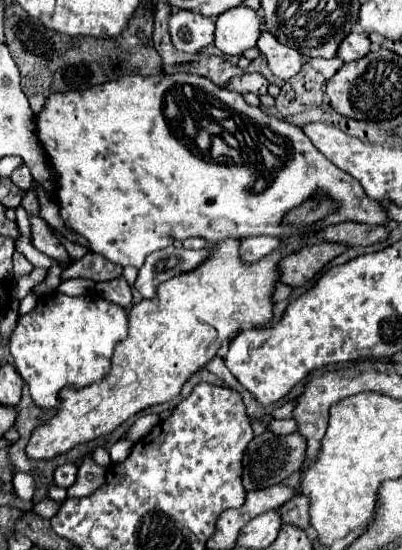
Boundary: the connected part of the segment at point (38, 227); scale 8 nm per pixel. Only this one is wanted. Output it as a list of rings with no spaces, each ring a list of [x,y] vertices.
[[[30,216],[30,224],[32,224],[32,244],[40,252],[44,252],[52,260],[56,260],[60,264],[60,268],[68,268],[72,264],[72,258],[68,256],[66,248],[60,244],[58,236],[54,236],[54,232],[46,224],[46,220],[42,220],[40,216]]]

